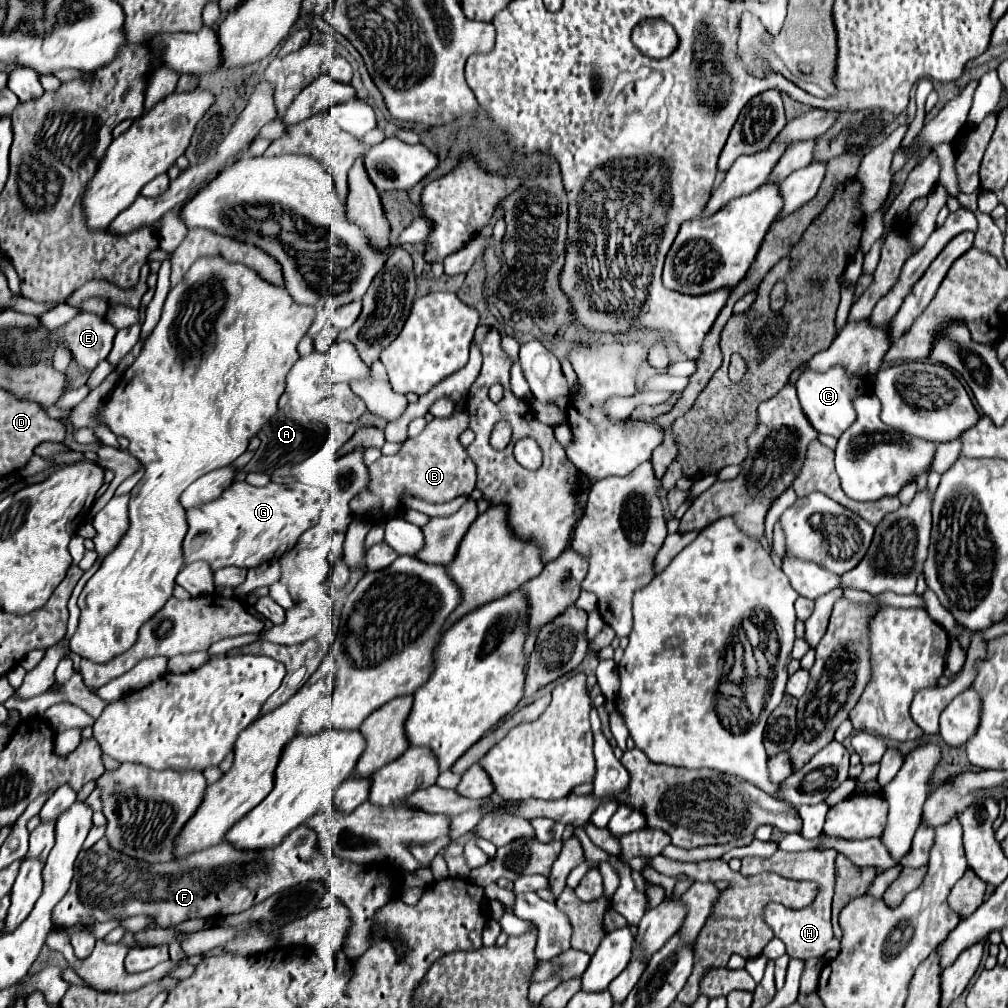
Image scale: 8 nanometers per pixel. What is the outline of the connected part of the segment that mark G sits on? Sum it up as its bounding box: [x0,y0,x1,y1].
[183,482,327,570]

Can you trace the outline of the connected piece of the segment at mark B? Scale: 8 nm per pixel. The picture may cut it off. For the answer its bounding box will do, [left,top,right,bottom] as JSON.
[351,406,475,524]

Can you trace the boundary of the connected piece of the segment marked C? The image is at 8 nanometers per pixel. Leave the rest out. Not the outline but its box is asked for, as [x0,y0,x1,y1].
[797,366,867,436]

